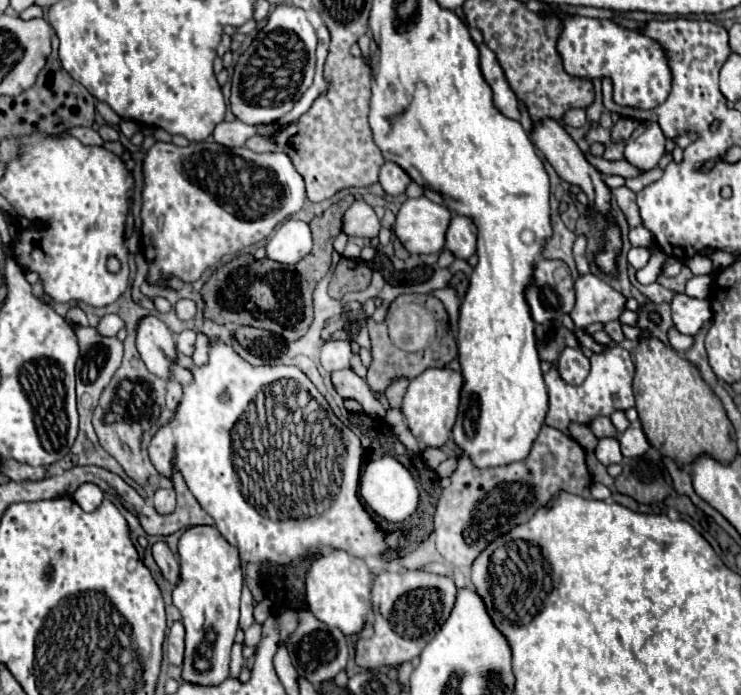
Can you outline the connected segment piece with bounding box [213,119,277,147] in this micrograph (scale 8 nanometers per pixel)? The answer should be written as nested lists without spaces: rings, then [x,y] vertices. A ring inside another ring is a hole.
[[[221,121],[215,131],[213,131],[213,137],[219,145],[225,145],[225,147],[243,147],[245,141],[253,135],[271,135],[277,127],[275,125],[263,125],[263,127],[253,127],[253,125],[247,125],[247,123],[241,123],[241,121]]]

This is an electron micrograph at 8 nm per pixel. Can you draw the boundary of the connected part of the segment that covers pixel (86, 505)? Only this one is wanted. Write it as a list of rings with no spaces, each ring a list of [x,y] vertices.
[[[85,483],[85,485],[81,485],[81,487],[73,493],[73,499],[75,499],[75,503],[77,503],[81,509],[93,511],[93,509],[97,509],[97,507],[103,503],[103,493],[101,493],[101,489],[99,489],[97,485]]]

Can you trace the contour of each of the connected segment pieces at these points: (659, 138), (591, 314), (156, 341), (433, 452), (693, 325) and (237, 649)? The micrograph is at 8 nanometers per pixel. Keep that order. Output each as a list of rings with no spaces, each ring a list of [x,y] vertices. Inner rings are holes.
[[[639,123],[625,143],[625,157],[637,169],[651,171],[665,153],[665,141],[667,139],[657,123]]]
[[[587,273],[575,281],[577,303],[571,311],[571,319],[577,327],[587,327],[591,323],[601,323],[613,341],[623,341],[621,313],[625,311],[625,297],[615,291],[601,277]]]
[[[145,317],[137,327],[137,349],[143,363],[161,379],[173,379],[173,363],[177,361],[177,345],[169,327],[157,317]]]
[[[427,449],[425,453],[423,453],[423,459],[427,461],[427,465],[431,467],[431,469],[437,469],[437,465],[445,459],[447,455],[443,453],[443,451],[437,451],[437,449]]]
[[[677,293],[671,301],[673,323],[679,333],[683,335],[697,335],[705,321],[713,317],[709,301],[691,299],[685,293]]]
[[[233,645],[233,651],[231,651],[231,675],[233,677],[239,675],[243,663],[245,663],[245,659],[241,655],[241,645]]]

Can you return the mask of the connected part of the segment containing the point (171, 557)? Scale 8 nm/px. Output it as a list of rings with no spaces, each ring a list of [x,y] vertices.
[[[157,541],[153,547],[153,559],[155,563],[159,565],[163,577],[169,581],[169,583],[177,583],[179,581],[179,561],[177,561],[177,555],[167,547],[165,541]]]

